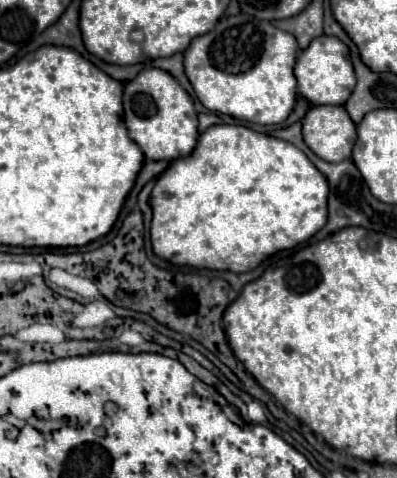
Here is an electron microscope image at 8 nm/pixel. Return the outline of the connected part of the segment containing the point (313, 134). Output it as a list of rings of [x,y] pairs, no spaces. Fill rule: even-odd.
[[[313,106],[303,118],[303,138],[319,158],[341,162],[351,158],[357,132],[343,106]]]

